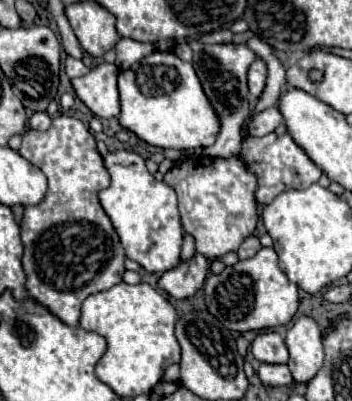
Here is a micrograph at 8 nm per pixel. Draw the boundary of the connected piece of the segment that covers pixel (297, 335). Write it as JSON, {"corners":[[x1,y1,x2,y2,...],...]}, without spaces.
{"corners":[[300,316,286,332,286,346,290,352,288,368,296,382,310,382,324,362,322,332,316,320]]}

